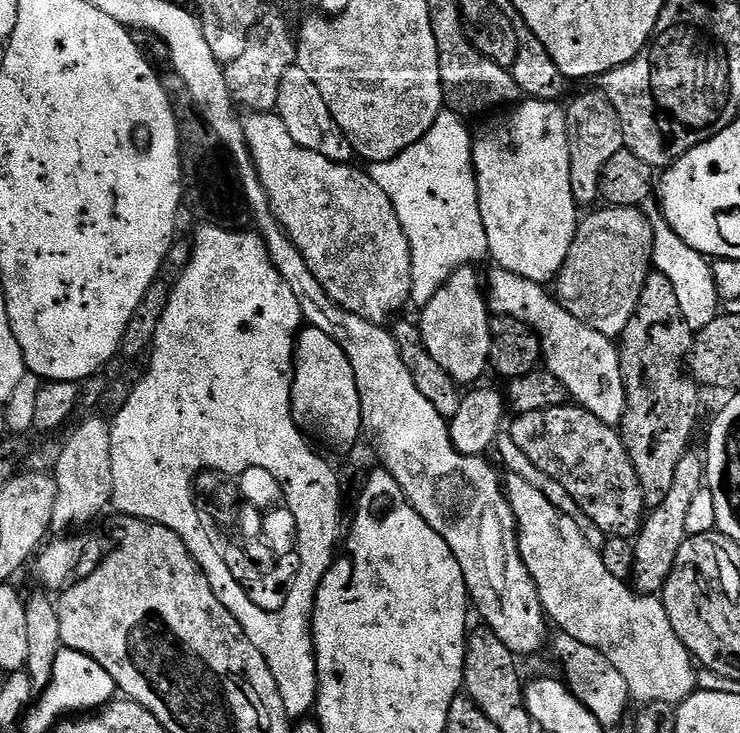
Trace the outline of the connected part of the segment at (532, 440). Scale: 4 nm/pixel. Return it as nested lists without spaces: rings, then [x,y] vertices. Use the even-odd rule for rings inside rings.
[[[579,406],[538,410],[525,416],[517,415],[515,419],[510,427],[510,433],[519,450],[530,458],[530,462],[538,470],[542,470],[543,474],[565,487],[585,512],[585,516],[590,518],[590,521],[594,522],[608,538],[632,538],[643,529],[646,519],[644,487],[630,458],[628,447],[624,444],[624,437],[613,425],[594,418],[594,414]]]

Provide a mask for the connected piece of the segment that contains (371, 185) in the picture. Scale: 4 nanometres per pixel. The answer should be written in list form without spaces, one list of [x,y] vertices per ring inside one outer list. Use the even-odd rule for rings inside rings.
[[[275,111],[248,112],[243,121],[252,159],[256,161],[256,171],[272,203],[272,212],[306,258],[318,282],[322,282],[326,294],[330,294],[342,310],[350,310],[350,314],[358,314],[375,324],[384,324],[391,316],[399,317],[399,312],[409,307],[412,299],[412,255],[402,222],[398,222],[390,198],[382,194],[382,186],[378,186],[367,171],[352,168],[351,163],[330,162],[330,158],[322,158],[322,154],[298,146],[298,142],[290,138],[286,122],[282,122]]]

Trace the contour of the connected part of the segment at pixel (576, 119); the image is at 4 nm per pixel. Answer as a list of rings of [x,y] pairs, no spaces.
[[[603,91],[586,92],[570,107],[570,135],[574,198],[577,205],[592,204],[596,199],[601,199],[600,183],[604,177],[604,168],[614,158],[614,154],[625,151],[626,125]]]

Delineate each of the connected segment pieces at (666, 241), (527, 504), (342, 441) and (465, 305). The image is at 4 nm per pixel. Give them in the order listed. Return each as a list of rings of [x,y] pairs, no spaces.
[[[651,213],[649,220],[655,240],[652,247],[652,262],[655,271],[665,276],[674,286],[675,292],[679,295],[679,305],[682,306],[683,316],[693,333],[707,333],[713,322],[719,319],[722,310],[720,309],[722,301],[713,276],[712,264],[707,257],[685,244],[668,224],[663,213]]]
[[[509,475],[506,491],[516,515],[520,557],[540,591],[540,605],[544,607],[544,614],[549,621],[555,627],[557,624],[563,635],[582,642],[582,646],[598,650],[602,658],[606,658],[606,662],[610,662],[610,666],[614,666],[614,670],[618,670],[618,674],[626,678],[628,694],[633,701],[640,700],[641,705],[654,702],[666,702],[673,706],[683,704],[697,691],[698,668],[694,658],[674,632],[674,626],[670,626],[663,599],[641,596],[625,581],[614,578],[613,574],[606,570],[601,551],[590,546],[578,522],[560,513],[538,489],[526,482],[525,478]]]
[[[308,326],[298,335],[291,394],[291,414],[306,434],[316,434],[336,450],[354,447],[363,435],[361,399],[354,370],[342,348],[322,330]]]
[[[469,266],[454,272],[445,287],[418,317],[424,346],[430,357],[460,386],[475,385],[475,380],[482,379],[484,371],[492,364],[493,317],[490,315],[485,285],[480,285],[480,276],[476,271],[475,267]]]

